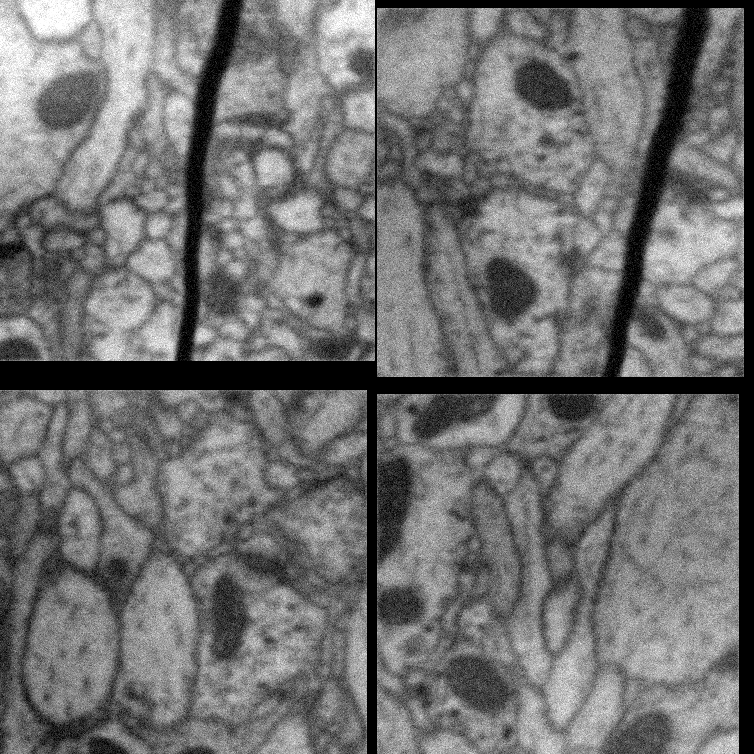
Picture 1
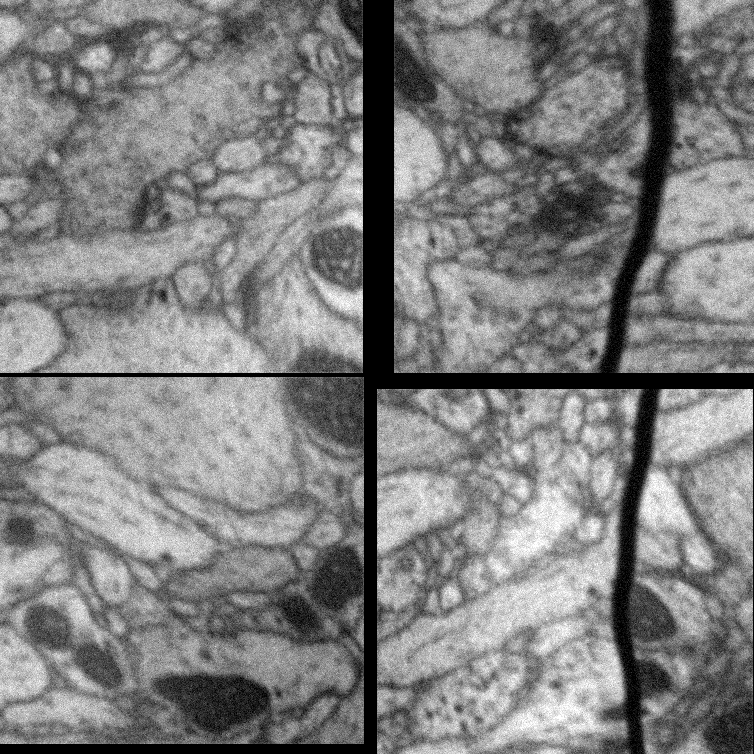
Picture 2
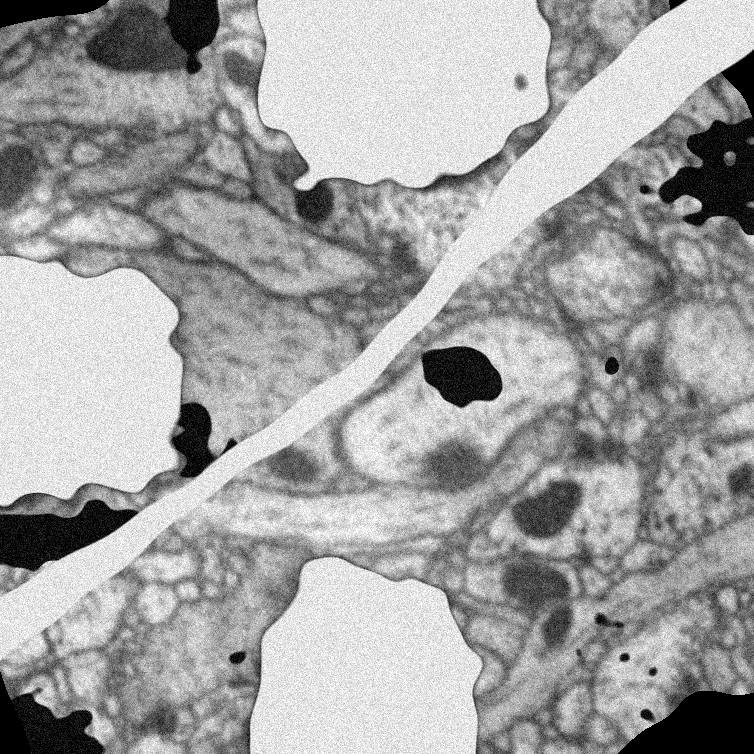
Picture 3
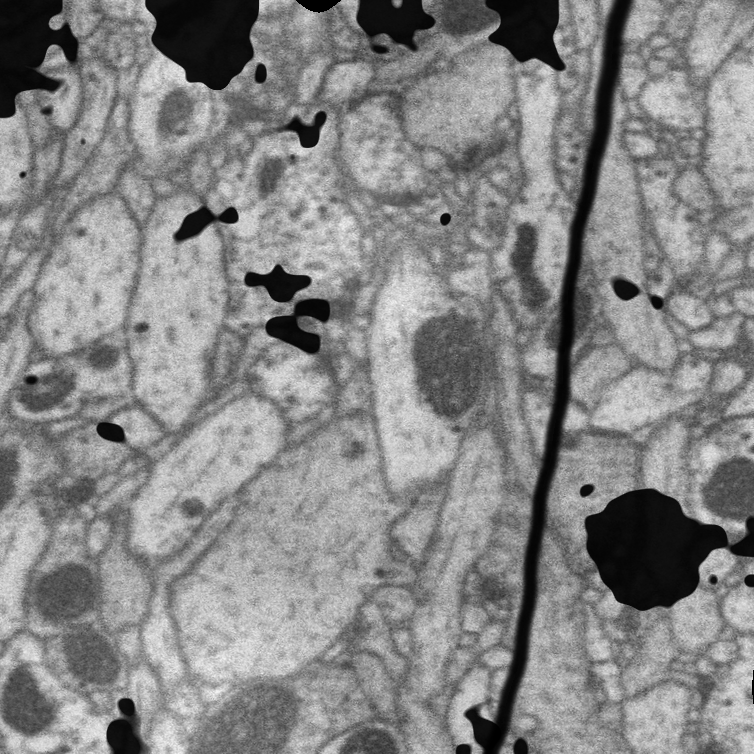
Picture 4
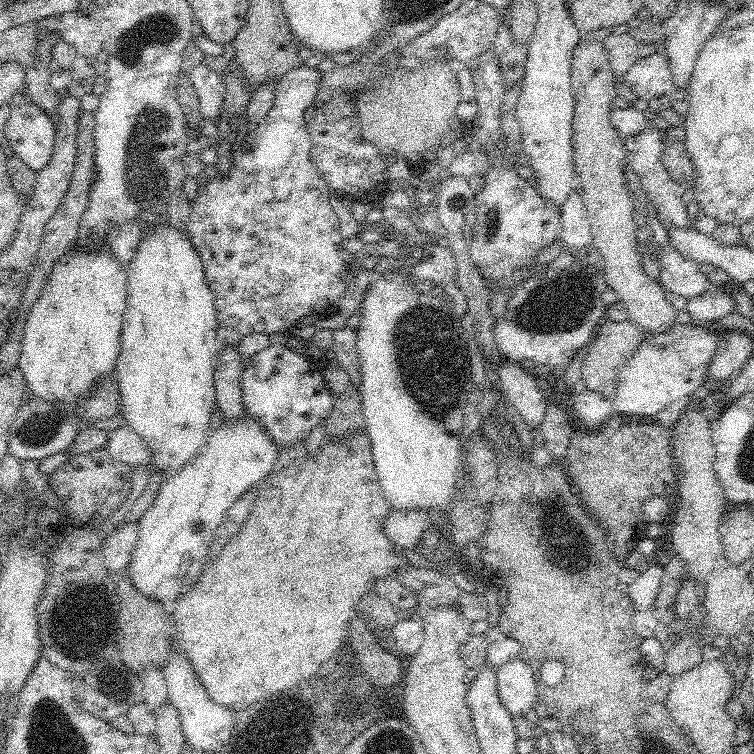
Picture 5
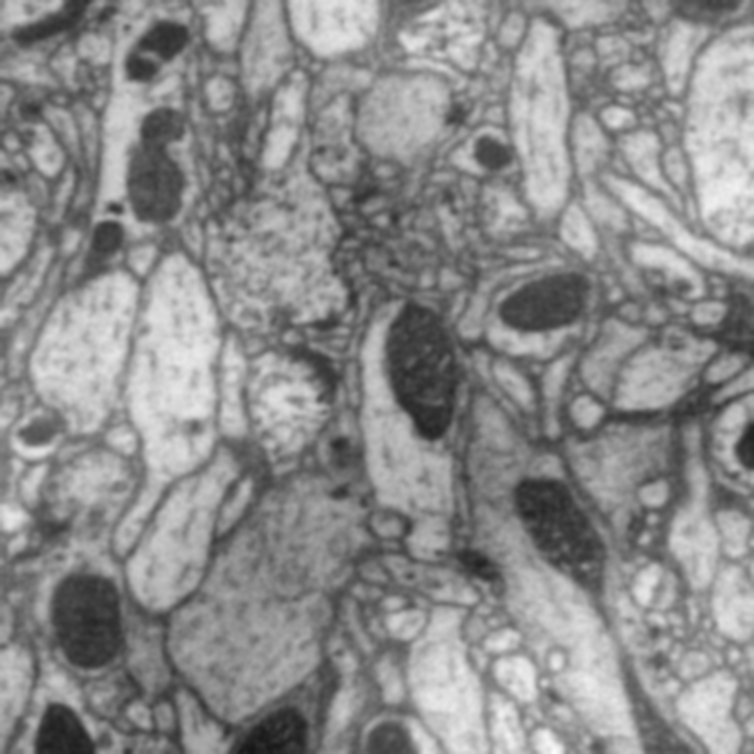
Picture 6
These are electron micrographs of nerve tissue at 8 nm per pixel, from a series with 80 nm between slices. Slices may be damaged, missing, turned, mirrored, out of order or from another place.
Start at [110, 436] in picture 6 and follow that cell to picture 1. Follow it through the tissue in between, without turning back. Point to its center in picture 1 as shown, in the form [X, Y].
[503, 472]

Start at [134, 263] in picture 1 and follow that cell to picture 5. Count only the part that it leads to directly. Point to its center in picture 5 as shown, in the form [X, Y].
[516, 683]

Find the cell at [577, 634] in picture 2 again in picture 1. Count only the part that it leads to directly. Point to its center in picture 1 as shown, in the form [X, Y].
[593, 191]

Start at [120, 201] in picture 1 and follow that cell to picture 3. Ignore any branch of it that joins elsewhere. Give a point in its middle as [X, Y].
[157, 565]

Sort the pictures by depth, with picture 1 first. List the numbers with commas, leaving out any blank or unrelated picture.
1, 3, 2, 4, 5, 6

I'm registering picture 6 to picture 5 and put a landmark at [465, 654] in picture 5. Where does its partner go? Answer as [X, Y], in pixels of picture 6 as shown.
[466, 634]

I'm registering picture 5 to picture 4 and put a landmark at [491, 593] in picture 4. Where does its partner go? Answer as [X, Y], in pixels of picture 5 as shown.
[495, 579]

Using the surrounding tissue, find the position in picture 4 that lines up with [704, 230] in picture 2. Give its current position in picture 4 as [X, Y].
[153, 243]

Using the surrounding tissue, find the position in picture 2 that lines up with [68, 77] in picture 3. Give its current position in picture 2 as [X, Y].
[287, 675]

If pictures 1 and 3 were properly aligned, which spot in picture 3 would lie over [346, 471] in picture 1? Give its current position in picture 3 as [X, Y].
[679, 275]

